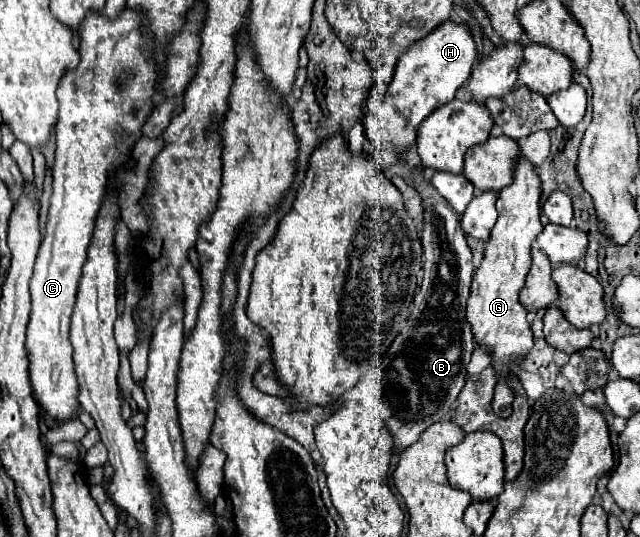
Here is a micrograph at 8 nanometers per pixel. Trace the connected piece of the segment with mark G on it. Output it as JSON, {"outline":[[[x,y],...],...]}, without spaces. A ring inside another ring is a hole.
{"outline":[[[523,157],[515,167],[513,183],[501,189],[497,197],[499,219],[491,229],[489,241],[485,243],[485,257],[473,275],[471,297],[467,301],[467,321],[471,325],[475,343],[487,349],[491,355],[491,365],[499,375],[499,385],[493,395],[493,411],[497,417],[509,417],[509,413],[513,413],[513,391],[507,389],[509,377],[513,375],[515,365],[521,363],[533,347],[533,331],[527,321],[527,309],[519,301],[519,291],[531,267],[531,243],[543,229],[539,221],[539,197],[541,181],[535,167],[529,163],[529,159]]]}

